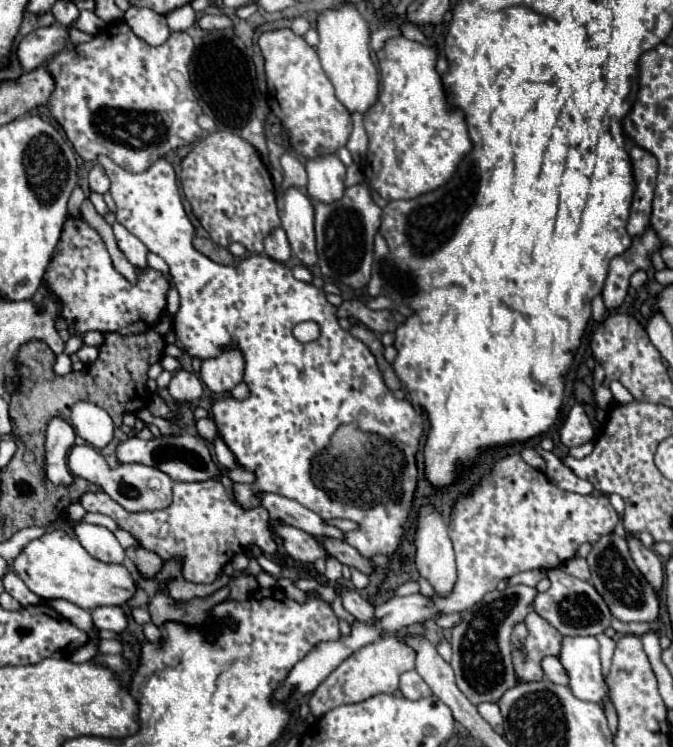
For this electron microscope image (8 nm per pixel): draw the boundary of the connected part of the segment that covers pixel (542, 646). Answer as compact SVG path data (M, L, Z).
M531 612L525 624L529 634L521 648L513 648L515 676L517 682L539 682L543 678L541 660L545 656L559 656L563 634L537 612Z

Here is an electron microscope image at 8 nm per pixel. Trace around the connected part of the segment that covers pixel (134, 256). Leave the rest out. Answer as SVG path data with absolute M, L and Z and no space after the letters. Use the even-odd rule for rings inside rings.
M120 224L120 232L115 234L120 250L125 254L127 260L133 264L135 268L145 268L147 266L147 248L145 244L131 234L124 226Z

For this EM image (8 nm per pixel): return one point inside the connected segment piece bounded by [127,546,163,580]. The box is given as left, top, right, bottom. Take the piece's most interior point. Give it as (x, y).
(147, 563)

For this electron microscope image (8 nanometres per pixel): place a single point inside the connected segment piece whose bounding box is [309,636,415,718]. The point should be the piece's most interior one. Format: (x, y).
(375, 668)

